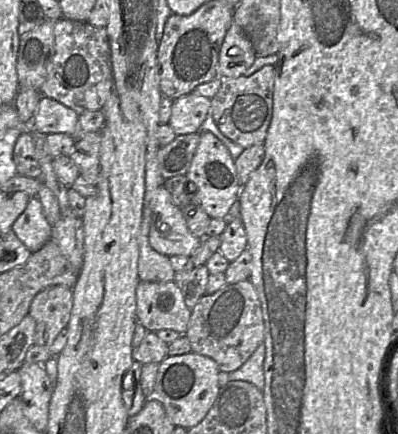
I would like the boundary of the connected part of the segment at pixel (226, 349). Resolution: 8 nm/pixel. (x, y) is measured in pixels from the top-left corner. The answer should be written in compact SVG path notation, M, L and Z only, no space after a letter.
M248 280L225 284L213 294L205 294L192 309L185 335L192 352L213 359L220 371L233 372L241 367L264 342L265 325L258 294Z

